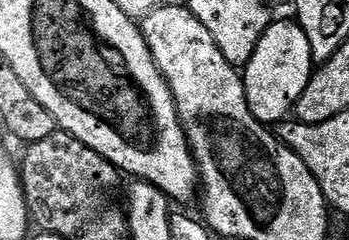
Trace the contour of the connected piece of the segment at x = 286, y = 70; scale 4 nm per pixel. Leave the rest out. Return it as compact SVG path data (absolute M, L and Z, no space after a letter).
M274 20L265 29L253 57L242 68L243 84L250 112L265 125L278 125L294 110L301 93L309 85L315 72L314 55L309 37L298 22Z

